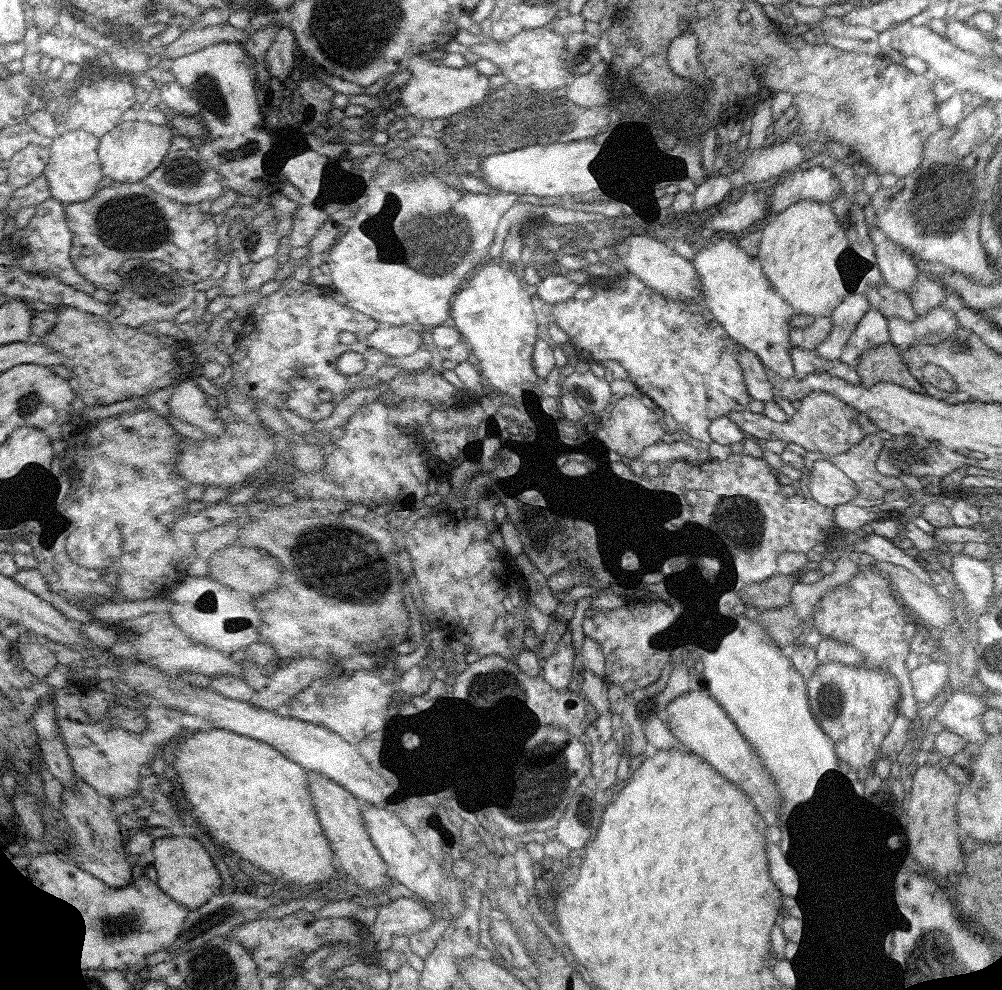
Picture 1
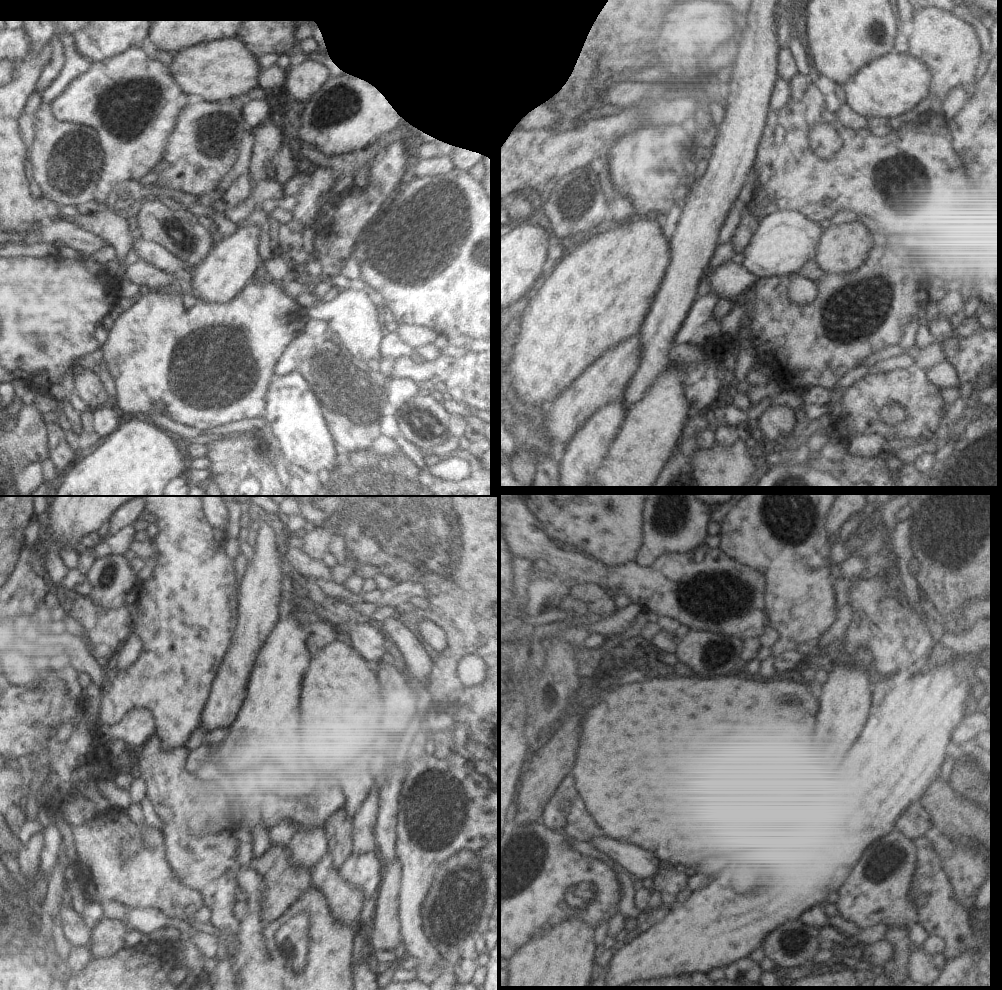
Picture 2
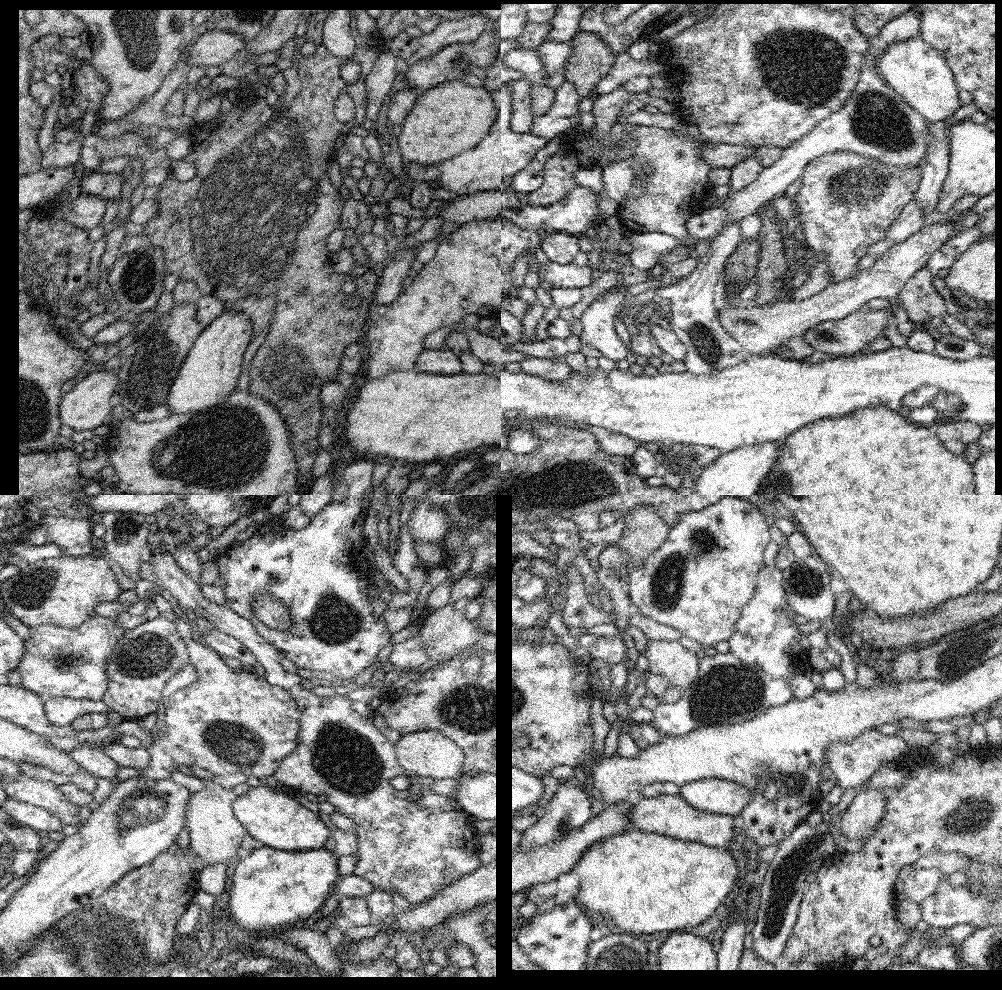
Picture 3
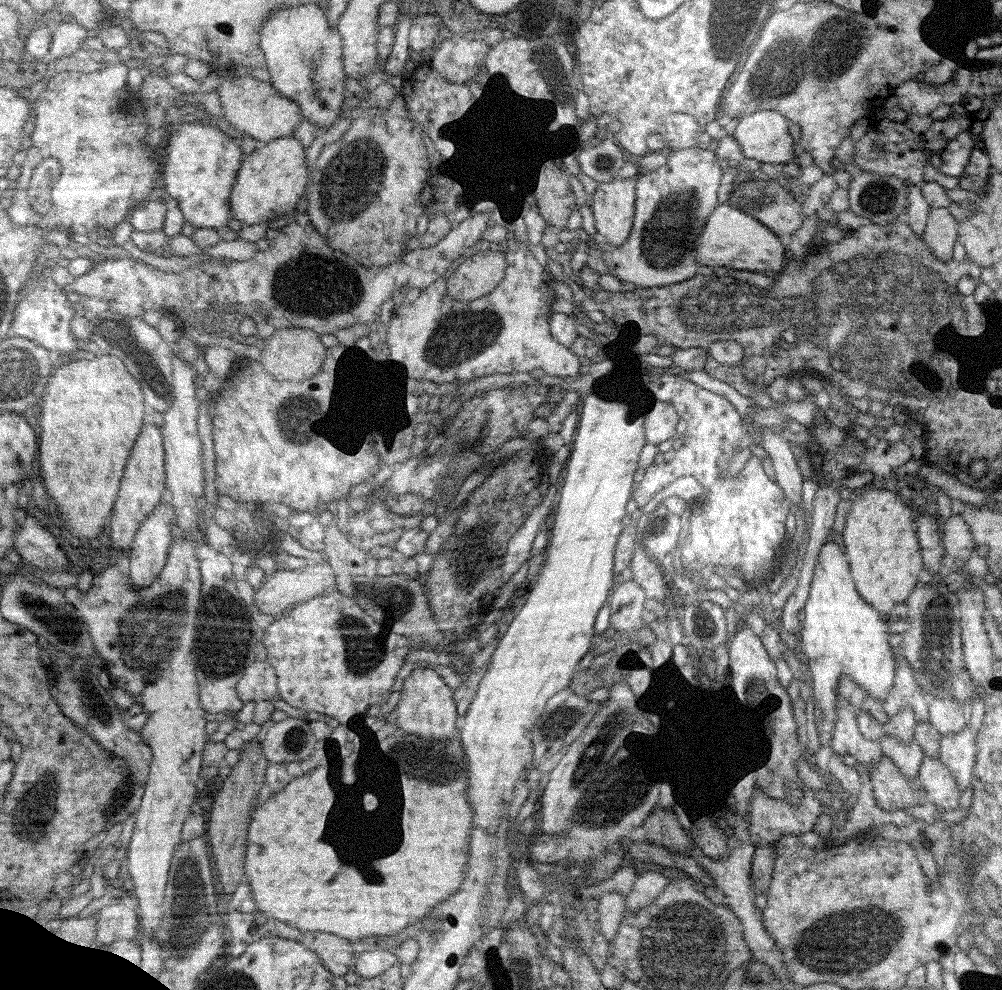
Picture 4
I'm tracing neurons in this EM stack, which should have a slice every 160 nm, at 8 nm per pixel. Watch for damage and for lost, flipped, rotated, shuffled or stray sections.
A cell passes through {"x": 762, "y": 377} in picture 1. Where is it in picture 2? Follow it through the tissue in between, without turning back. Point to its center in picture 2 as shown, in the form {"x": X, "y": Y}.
{"x": 257, "y": 599}

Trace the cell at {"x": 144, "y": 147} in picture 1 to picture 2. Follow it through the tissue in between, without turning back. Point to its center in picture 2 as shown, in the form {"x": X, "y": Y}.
{"x": 221, "y": 69}

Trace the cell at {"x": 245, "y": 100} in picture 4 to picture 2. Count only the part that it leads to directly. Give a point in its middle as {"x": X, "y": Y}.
{"x": 943, "y": 42}

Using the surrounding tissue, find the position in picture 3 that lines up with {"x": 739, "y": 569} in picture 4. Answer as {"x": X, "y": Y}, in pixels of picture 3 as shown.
{"x": 501, "y": 243}

